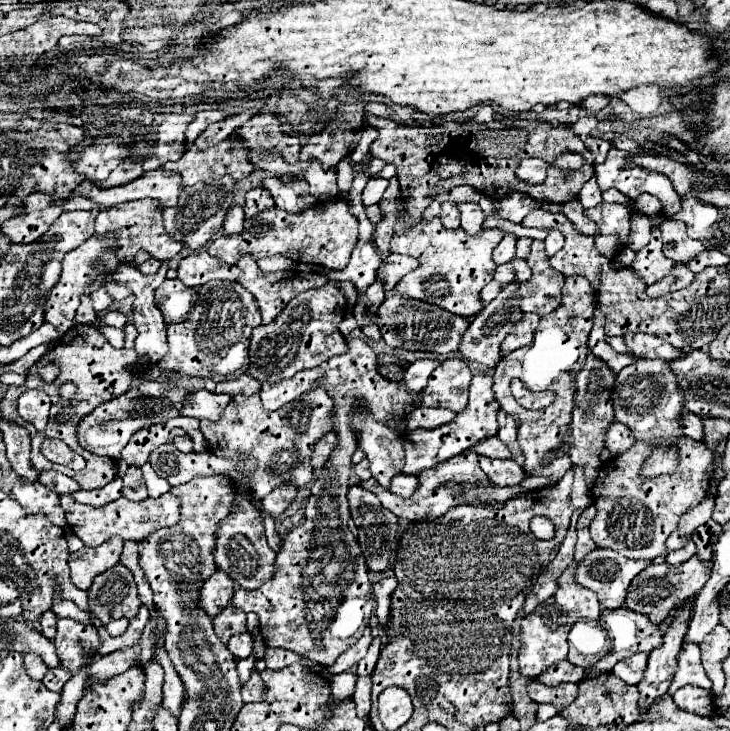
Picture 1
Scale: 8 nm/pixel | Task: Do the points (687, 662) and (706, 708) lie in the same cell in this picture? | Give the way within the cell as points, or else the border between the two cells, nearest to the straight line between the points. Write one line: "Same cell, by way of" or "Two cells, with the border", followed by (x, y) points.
Two cells, with the border (672, 697), (674, 696), (674, 693), (677, 693), (682, 687), (686, 688), (687, 686), (696, 686), (699, 688), (711, 690)

